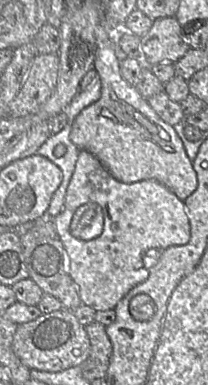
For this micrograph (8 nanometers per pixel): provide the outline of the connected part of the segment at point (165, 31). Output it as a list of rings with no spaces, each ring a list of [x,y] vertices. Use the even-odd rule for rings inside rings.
[[[175,17],[153,20],[148,33],[141,37],[143,63],[175,63],[190,49],[183,35],[183,28]]]

